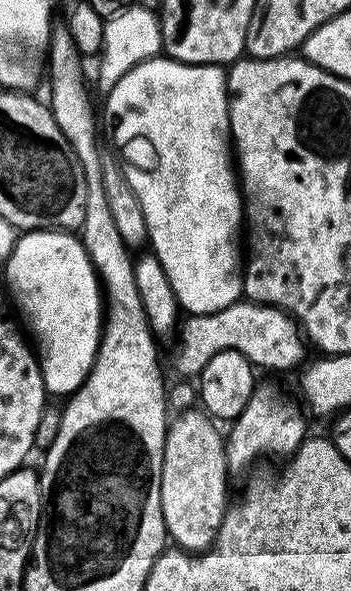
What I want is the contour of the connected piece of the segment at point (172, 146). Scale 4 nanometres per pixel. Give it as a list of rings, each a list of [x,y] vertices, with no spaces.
[[[152,58],[143,60],[128,70],[115,84],[110,85],[107,105],[101,108],[101,124],[107,127],[107,136],[113,147],[119,151],[118,159],[125,165],[128,186],[131,187],[137,202],[143,211],[150,251],[159,259],[169,282],[179,300],[180,309],[196,316],[207,316],[211,312],[221,310],[225,306],[236,303],[241,296],[241,229],[245,224],[243,215],[243,198],[241,185],[233,167],[233,141],[231,139],[231,123],[227,109],[227,77],[224,69],[217,64],[183,64],[180,60],[170,58]]]

